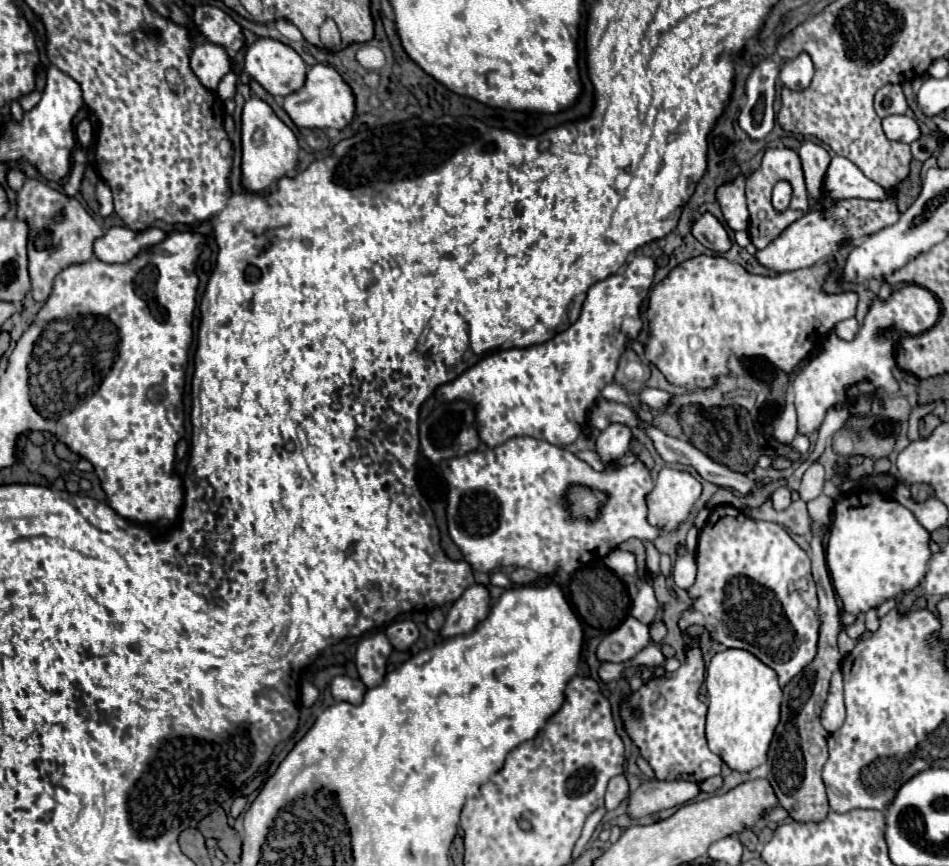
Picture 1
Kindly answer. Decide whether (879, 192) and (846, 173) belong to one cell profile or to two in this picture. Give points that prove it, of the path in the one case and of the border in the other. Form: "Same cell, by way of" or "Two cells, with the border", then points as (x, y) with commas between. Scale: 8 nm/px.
Same cell, by way of (862, 180)

